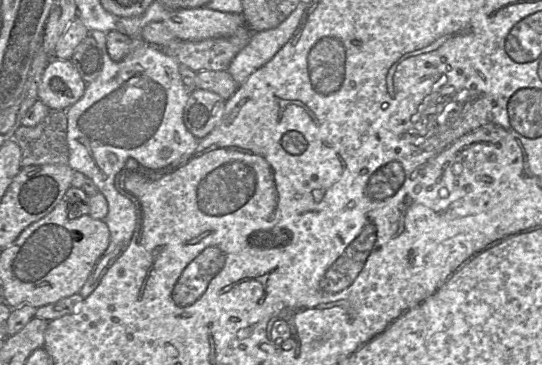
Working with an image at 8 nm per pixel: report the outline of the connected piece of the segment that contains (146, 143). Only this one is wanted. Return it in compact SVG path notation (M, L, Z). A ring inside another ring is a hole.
M89 30L102 54L102 69L99 76L86 84L83 96L65 112L67 116L67 144L69 150L68 165L77 172L90 178L108 203L108 214L104 221L110 231L110 243L100 257L79 294L85 299L99 285L112 264L127 249L137 223L135 201L120 193L115 184L115 177L124 169L128 159L136 160L147 170L158 170L172 162L191 154L200 140L185 127L183 112L189 98L189 91L180 75L180 64L160 49L146 43L141 37L132 38L132 50L121 61L111 59L106 47L106 34L100 30Z

